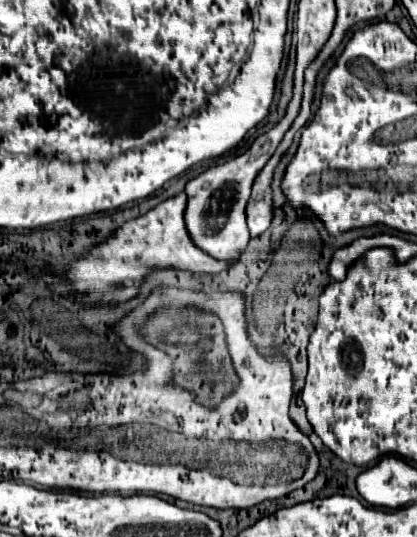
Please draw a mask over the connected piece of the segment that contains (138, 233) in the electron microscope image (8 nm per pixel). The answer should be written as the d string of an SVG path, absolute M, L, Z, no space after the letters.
M180 192L174 198L168 198L166 202L158 204L152 208L148 214L134 218L126 222L116 234L94 248L88 258L78 260L70 264L68 270L68 284L58 282L60 294L68 294L68 290L82 292L78 300L82 302L124 302L136 296L138 286L142 282L142 276L150 272L150 268L180 268L180 270L190 270L190 272L206 272L206 274L216 274L228 268L224 260L214 260L212 256L206 256L206 252L200 252L196 244L192 244L190 234L186 232L186 222L184 222L184 210L186 210L186 194Z

